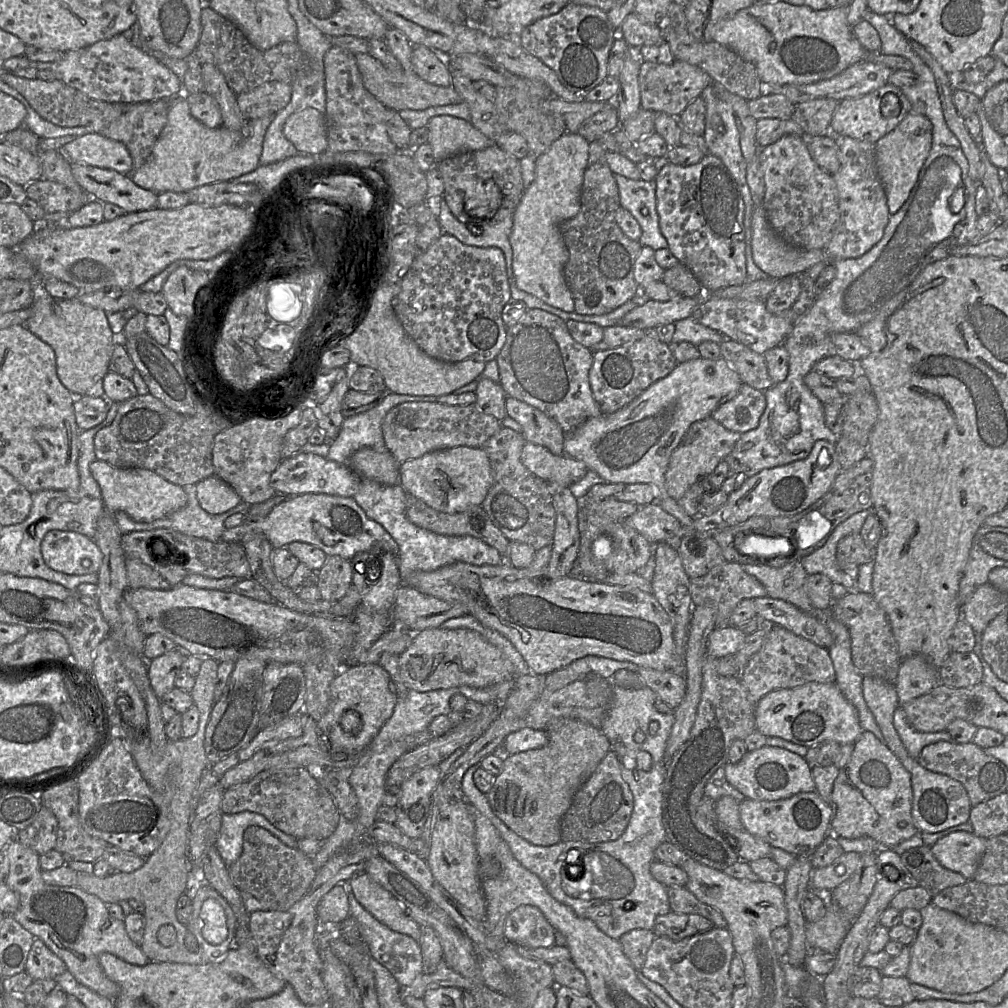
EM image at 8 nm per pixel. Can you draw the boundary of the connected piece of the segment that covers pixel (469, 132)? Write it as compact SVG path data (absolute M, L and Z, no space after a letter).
M436 115L426 125L436 162L447 157L477 150L495 144L471 122L451 115Z

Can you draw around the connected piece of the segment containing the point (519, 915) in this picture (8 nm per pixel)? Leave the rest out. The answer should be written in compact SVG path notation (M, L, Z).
M521 905L507 915L503 937L514 945L546 948L555 944L556 931L537 907Z

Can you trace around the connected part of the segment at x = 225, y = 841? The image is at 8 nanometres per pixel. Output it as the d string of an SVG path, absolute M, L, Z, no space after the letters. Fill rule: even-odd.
M244 811L223 814L215 846L227 867L240 857L243 850L243 834L252 826L266 829L289 847L297 847L298 838L282 832L259 813Z

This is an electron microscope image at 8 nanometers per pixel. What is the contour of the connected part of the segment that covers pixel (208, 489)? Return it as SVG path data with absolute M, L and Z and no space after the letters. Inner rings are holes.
M215 475L196 483L197 500L209 514L222 514L242 502L237 492Z

